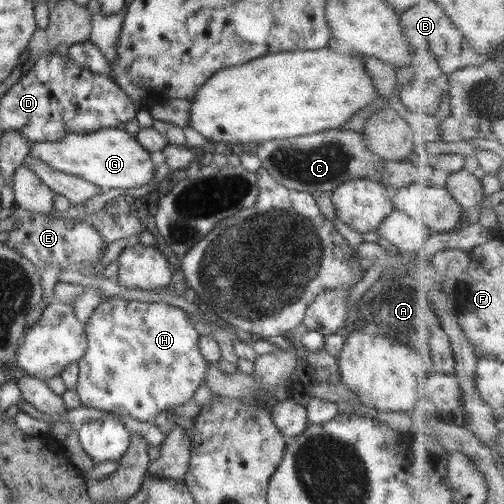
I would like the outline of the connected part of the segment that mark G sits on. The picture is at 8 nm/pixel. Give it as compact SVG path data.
M120 127L102 128L87 134L64 134L55 142L34 142L28 155L39 157L51 168L82 178L101 190L137 188L147 184L156 162L156 157L143 150L134 135L127 134Z

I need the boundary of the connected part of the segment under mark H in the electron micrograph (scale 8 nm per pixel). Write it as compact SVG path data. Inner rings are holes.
M109 296L97 304L84 326L84 331L87 348L76 362L78 379L74 388L80 406L147 422L159 413L170 411L175 405L183 405L192 398L197 387L202 385L207 361L197 347L196 330L188 321L187 313L179 307L165 303L127 301Z

